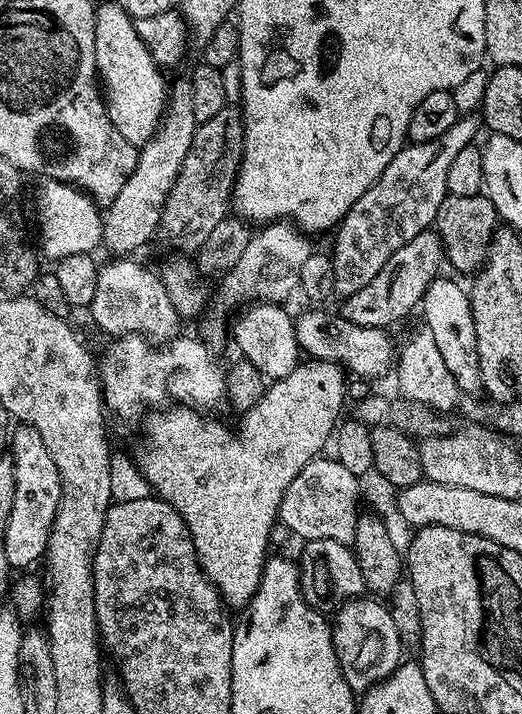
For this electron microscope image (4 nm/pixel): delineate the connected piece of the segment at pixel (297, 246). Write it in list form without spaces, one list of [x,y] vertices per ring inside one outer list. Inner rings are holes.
[[[268,222],[261,228],[264,228],[261,232],[253,231],[250,242],[246,242],[246,250],[242,250],[242,258],[238,258],[238,262],[234,262],[234,266],[219,281],[220,289],[217,292],[215,289],[214,299],[210,304],[210,312],[212,308],[216,316],[203,317],[202,339],[213,350],[220,350],[224,344],[224,336],[226,340],[226,324],[224,328],[224,320],[220,316],[226,315],[231,308],[239,309],[249,302],[283,305],[288,302],[284,300],[297,295],[302,266],[314,251],[314,244],[291,222]]]

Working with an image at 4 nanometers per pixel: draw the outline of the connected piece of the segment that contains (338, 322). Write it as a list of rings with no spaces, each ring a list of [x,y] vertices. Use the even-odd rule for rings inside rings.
[[[304,312],[295,317],[296,340],[301,353],[314,360],[332,360],[356,376],[384,376],[393,371],[398,352],[388,344],[380,344],[379,328],[363,328],[344,320],[340,314],[332,317],[328,312]]]

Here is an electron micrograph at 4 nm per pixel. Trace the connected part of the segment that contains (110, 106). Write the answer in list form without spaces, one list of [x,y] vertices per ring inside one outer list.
[[[100,4],[95,20],[95,64],[104,104],[114,128],[137,148],[157,131],[167,109],[168,82],[136,30],[135,21],[123,5]]]

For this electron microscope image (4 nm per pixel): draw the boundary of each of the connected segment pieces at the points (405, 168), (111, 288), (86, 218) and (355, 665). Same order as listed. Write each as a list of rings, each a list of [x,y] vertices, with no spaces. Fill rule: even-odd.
[[[464,114],[454,122],[454,126],[450,126],[450,130],[446,130],[446,134],[442,134],[442,138],[434,138],[421,144],[409,143],[401,148],[390,166],[386,166],[378,182],[374,182],[374,186],[370,186],[370,190],[366,190],[366,194],[362,194],[362,198],[358,198],[358,202],[350,206],[350,210],[335,229],[336,241],[332,248],[330,247],[334,266],[334,293],[337,297],[345,298],[362,290],[396,250],[414,239],[419,232],[429,231],[433,227],[438,206],[442,206],[442,198],[448,195],[446,173],[450,171],[450,162],[454,162],[454,157],[461,152],[462,146],[477,139],[476,124],[478,128],[477,117],[475,120],[474,117]]]
[[[114,258],[100,267],[94,300],[88,307],[95,324],[109,337],[141,335],[156,342],[167,342],[179,335],[182,318],[174,309],[159,275],[134,262],[132,258]]]
[[[44,180],[41,185],[40,197],[36,200],[36,212],[40,215],[39,251],[43,255],[45,252],[52,262],[70,254],[95,253],[104,238],[102,212],[96,201],[87,192],[60,180]]]
[[[376,598],[348,600],[335,609],[334,619],[331,621],[338,666],[356,694],[367,692],[373,684],[381,684],[402,662],[398,629],[394,626],[389,609],[380,604],[383,603]]]

